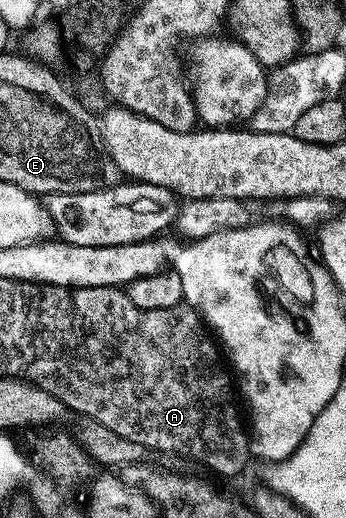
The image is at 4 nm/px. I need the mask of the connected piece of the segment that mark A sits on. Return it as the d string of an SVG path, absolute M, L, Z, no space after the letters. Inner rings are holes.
M116 286L86 288L86 292L80 292L76 296L76 306L78 306L78 312L80 312L80 318L82 318L82 324L84 324L84 346L82 346L82 354L80 354L84 360L74 364L74 370L72 370L72 376L68 376L68 382L38 382L35 384L36 388L56 396L56 400L60 400L66 405L67 411L74 413L75 410L75 415L96 420L100 424L104 424L104 428L110 428L116 436L140 444L147 451L159 450L162 454L179 454L182 458L191 458L192 461L207 466L212 473L223 474L226 478L240 473L245 468L246 461L251 461L252 458L248 430L244 425L243 415L241 418L238 415L237 408L234 407L233 396L229 394L231 375L228 373L224 362L224 367L222 367L222 362L218 359L218 354L220 355L219 347L216 345L215 339L208 333L207 327L197 310L191 310L185 304L173 306L170 310L136 308L136 304L132 304L132 300L128 300L125 289Z

